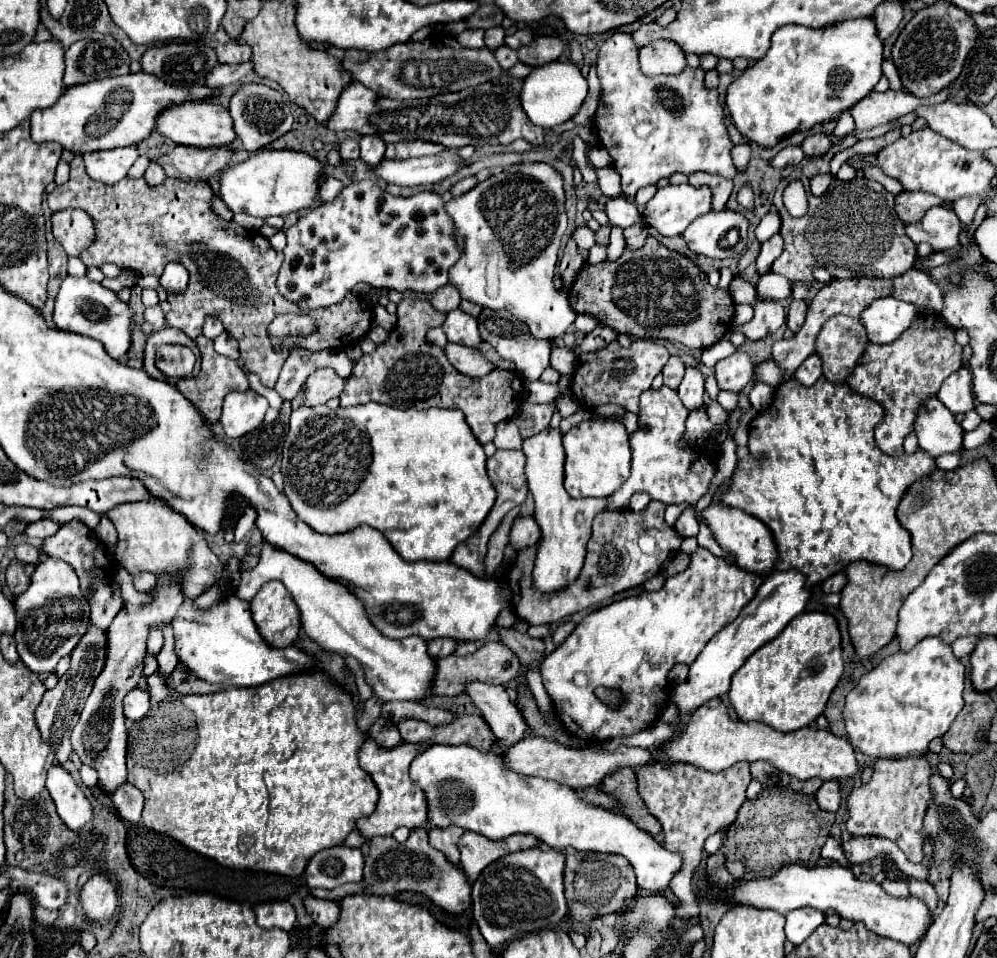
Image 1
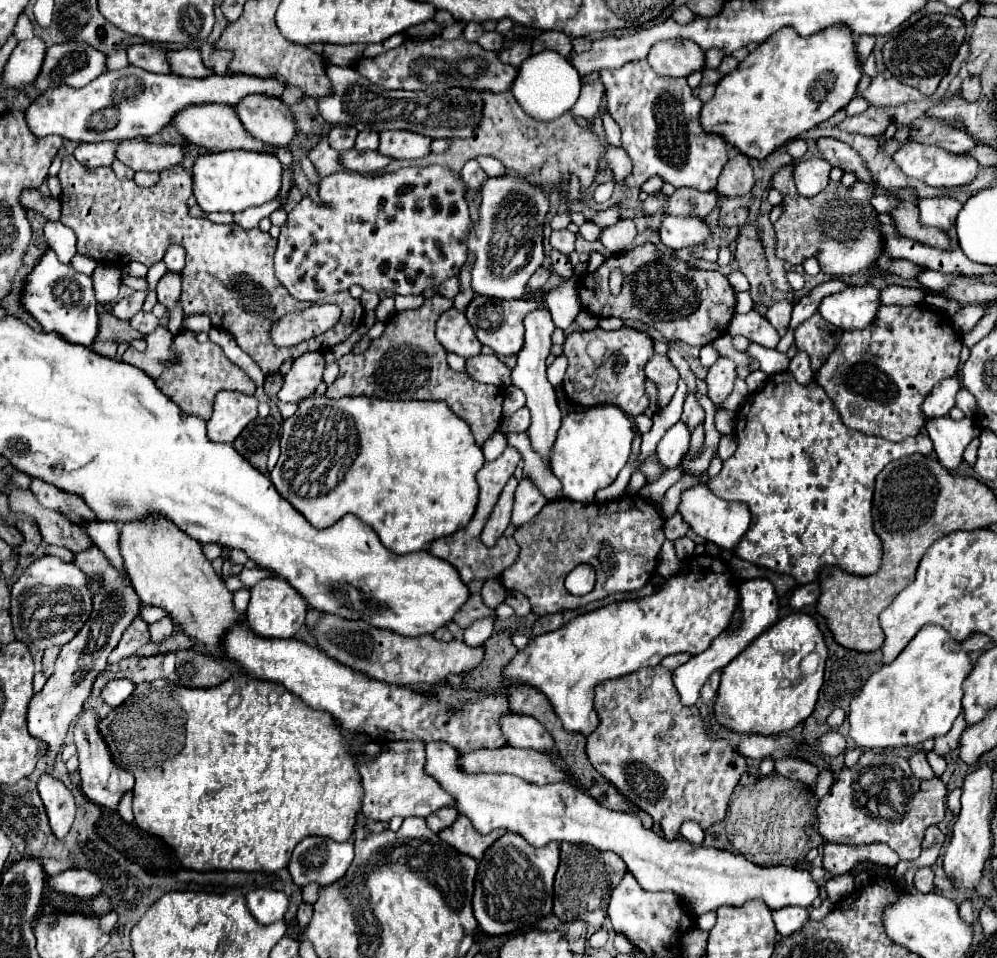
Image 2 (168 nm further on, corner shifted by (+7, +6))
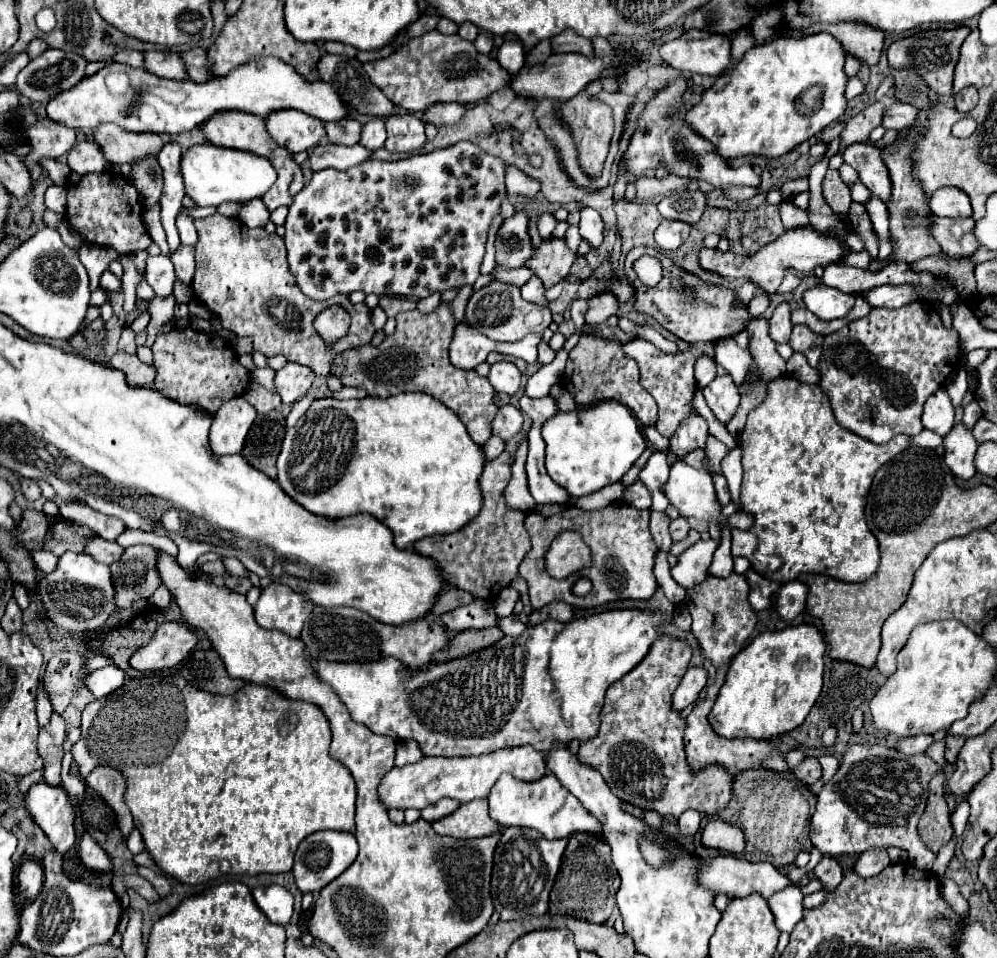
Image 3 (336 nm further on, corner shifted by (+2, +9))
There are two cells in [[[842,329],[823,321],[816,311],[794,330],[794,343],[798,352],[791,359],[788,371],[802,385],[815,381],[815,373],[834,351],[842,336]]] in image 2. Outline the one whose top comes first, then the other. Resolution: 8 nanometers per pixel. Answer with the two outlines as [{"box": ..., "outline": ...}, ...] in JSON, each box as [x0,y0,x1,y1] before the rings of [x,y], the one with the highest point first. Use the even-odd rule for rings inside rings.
[{"box":[794,311,842,373],"outline":[[[816,311],[794,330],[794,343],[798,351],[808,354],[810,367],[816,373],[831,351],[834,351],[842,334],[842,329],[823,321]]]},{"box":[788,351,815,385],"outline":[[[802,351],[796,352],[796,356],[791,359],[788,371],[802,385],[808,385],[815,381],[815,373],[810,367],[810,358]]]}]

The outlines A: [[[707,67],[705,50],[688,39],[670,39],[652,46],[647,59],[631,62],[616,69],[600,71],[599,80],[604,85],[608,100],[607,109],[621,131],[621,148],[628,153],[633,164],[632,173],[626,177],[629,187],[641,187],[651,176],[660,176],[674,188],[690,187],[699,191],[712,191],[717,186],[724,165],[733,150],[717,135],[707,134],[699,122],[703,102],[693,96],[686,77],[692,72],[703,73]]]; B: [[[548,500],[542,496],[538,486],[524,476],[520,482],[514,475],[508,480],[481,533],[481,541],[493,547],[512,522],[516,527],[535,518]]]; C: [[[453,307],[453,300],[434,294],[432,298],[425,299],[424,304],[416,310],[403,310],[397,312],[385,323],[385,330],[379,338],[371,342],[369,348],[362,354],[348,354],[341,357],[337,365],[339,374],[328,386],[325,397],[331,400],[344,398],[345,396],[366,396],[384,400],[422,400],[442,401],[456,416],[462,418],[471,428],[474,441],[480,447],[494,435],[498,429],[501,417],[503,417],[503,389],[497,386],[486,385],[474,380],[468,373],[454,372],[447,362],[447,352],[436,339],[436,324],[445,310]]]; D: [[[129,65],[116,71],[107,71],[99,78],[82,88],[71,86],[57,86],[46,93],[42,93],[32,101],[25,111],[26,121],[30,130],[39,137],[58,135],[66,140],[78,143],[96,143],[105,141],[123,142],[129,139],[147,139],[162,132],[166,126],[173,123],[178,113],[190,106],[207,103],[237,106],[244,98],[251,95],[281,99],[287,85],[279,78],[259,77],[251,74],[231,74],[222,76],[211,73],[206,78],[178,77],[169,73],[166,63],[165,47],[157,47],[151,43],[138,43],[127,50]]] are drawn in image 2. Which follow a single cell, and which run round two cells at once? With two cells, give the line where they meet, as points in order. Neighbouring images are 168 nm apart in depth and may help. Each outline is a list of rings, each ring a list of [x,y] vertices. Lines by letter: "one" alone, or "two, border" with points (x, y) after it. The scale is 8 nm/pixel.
A: two, border (647, 59), (647, 63), (657, 73), (661, 75), (683, 76), (685, 78)
B: two, border (519, 482), (515, 487), (511, 521)
C: one
D: two, border (129, 65), (136, 65), (150, 72), (169, 73)

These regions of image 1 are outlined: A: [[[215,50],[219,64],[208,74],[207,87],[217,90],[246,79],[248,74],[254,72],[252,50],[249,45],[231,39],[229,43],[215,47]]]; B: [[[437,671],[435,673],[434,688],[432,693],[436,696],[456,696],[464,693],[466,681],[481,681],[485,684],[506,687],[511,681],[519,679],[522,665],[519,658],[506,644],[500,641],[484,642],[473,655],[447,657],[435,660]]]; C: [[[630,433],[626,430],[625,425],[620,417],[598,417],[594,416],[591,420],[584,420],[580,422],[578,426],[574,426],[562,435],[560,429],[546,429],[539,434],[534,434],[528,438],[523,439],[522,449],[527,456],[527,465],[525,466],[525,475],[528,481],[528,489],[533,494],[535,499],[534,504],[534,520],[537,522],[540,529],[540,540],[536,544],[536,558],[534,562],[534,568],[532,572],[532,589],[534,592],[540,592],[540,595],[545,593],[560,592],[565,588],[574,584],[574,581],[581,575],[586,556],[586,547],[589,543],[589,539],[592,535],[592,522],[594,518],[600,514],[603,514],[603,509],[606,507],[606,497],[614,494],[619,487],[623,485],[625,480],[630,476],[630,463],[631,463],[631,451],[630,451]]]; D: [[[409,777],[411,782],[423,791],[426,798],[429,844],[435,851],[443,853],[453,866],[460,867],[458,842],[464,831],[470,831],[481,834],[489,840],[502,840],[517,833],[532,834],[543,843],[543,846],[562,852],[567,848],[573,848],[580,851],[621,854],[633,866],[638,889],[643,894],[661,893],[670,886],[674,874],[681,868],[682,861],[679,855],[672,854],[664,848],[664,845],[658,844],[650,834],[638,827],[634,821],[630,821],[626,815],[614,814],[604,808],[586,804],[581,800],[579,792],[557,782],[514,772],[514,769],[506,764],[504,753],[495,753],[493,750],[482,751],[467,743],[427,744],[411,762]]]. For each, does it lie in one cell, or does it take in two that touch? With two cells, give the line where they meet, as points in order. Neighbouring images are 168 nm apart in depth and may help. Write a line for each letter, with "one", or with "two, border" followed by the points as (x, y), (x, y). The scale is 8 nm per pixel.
A: two, border (250, 61), (234, 63), (219, 63)
B: one
C: two, border (562, 435), (561, 443), (565, 456), (564, 489), (576, 498), (605, 498)
D: two, border (429, 828), (435, 826), (440, 828), (458, 826), (463, 831)

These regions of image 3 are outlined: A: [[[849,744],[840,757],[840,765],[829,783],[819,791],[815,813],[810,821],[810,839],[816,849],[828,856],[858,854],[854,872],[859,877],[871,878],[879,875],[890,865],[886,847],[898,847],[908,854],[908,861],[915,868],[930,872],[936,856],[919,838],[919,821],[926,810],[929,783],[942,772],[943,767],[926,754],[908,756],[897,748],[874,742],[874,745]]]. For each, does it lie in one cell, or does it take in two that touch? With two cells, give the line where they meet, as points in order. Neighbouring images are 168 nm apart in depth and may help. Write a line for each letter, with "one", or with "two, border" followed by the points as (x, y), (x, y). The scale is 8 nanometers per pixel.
A: two, border (885, 849), (867, 849), (858, 854)

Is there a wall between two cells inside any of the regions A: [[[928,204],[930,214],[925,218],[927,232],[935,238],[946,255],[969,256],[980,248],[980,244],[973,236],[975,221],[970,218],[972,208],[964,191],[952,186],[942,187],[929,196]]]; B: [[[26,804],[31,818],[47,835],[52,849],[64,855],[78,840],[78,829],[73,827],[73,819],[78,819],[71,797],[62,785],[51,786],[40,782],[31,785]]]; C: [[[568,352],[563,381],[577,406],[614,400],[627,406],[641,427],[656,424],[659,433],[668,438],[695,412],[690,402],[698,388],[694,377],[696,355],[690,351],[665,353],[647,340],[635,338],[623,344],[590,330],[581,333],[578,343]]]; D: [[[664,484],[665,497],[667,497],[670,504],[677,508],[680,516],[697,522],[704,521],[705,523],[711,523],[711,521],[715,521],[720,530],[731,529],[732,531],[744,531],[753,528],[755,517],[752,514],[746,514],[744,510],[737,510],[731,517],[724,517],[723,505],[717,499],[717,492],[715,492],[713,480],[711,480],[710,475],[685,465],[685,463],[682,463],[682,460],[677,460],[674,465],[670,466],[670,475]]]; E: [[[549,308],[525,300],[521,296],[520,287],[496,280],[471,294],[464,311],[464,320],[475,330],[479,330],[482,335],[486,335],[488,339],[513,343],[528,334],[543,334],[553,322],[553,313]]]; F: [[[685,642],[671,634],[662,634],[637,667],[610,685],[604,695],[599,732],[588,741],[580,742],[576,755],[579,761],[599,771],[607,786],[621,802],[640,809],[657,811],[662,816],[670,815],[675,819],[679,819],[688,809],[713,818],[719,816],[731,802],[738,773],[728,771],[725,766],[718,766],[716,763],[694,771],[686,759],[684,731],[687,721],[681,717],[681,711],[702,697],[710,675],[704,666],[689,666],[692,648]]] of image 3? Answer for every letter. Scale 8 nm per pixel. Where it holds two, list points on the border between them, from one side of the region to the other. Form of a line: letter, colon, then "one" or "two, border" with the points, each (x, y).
A: two, border (930, 214), (933, 213), (950, 218), (969, 217)
B: one
C: two, border (624, 344), (622, 351), (636, 362), (640, 384), (654, 399), (657, 407), (656, 423)
D: one
E: one
F: two, border (688, 665), (672, 692), (671, 704), (680, 711)

